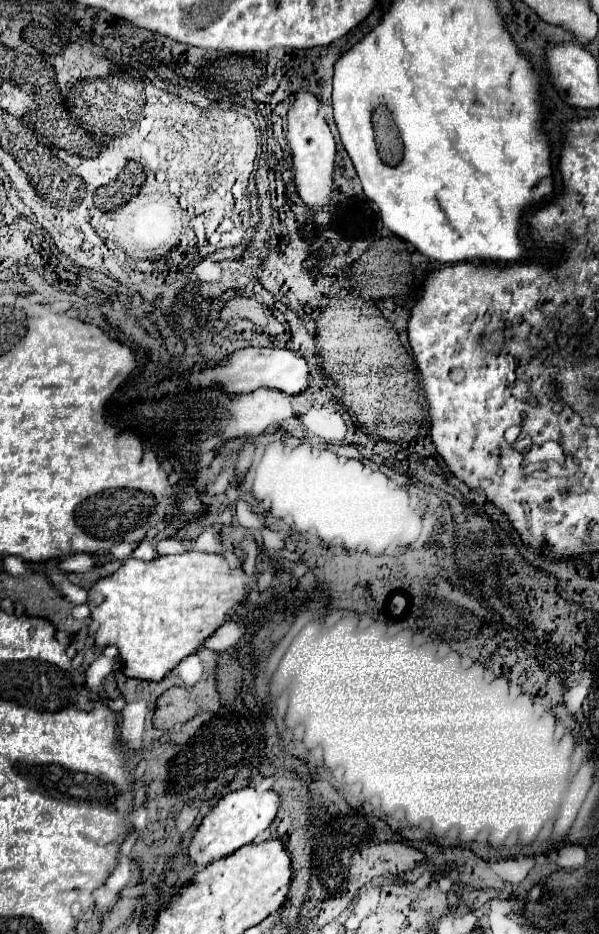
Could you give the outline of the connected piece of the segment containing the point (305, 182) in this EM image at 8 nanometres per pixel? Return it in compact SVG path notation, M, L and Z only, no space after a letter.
M297 93L295 103L289 109L287 117L287 139L293 151L293 169L295 169L295 187L301 199L311 209L323 209L333 195L333 167L335 167L335 141L333 135L319 113L319 101L307 93Z

